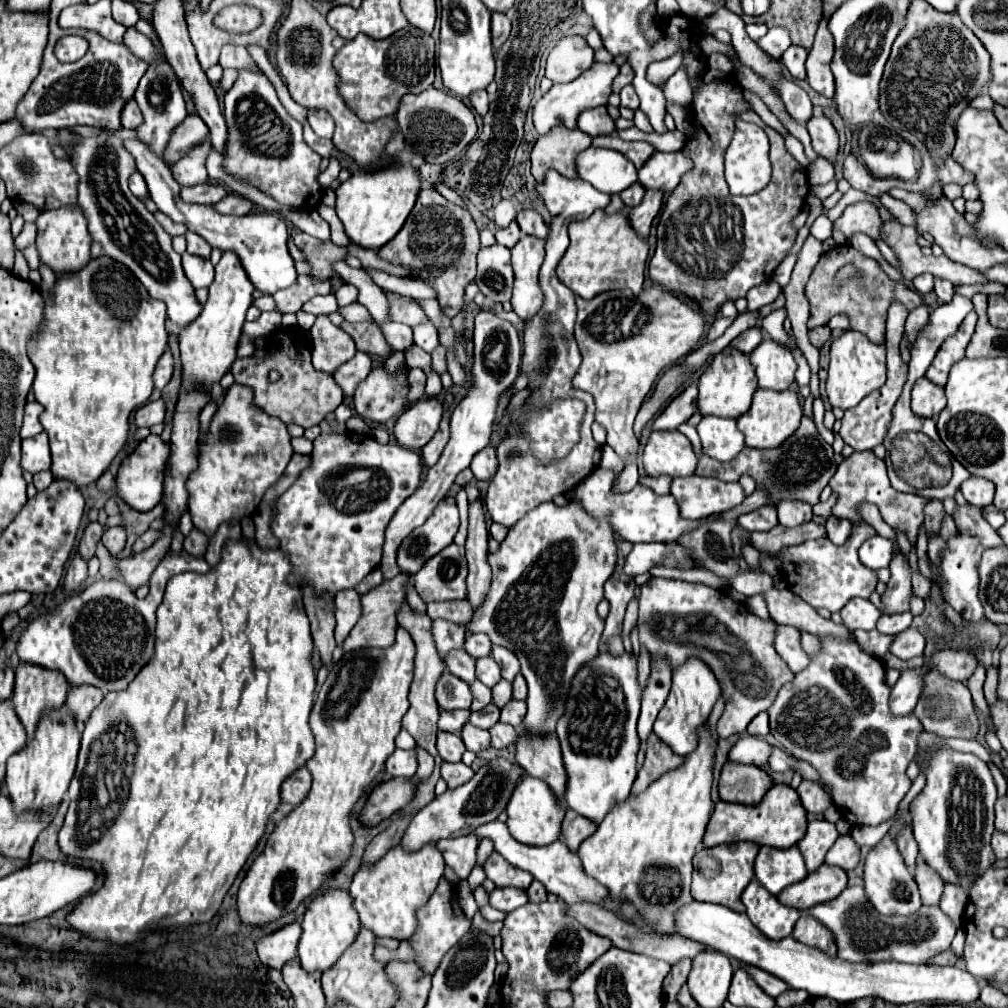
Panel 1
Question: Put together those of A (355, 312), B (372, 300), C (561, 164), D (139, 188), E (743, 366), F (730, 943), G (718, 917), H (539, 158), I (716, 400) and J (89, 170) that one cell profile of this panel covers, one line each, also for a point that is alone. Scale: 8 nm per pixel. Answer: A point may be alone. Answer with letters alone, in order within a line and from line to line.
A
B
C H
D
E I
F G
J

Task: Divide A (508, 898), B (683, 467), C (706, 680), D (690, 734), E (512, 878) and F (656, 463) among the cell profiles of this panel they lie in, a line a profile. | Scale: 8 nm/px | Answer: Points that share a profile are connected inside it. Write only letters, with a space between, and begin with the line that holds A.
A
B F
C D
E

